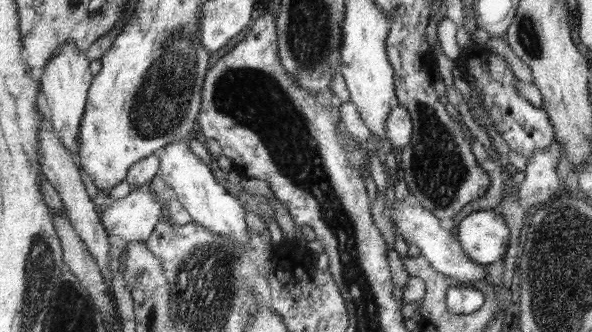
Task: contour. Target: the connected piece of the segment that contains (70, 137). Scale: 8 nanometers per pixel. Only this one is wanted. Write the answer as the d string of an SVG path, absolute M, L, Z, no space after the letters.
M66 43L43 66L43 70L40 73L40 90L41 94L45 96L44 104L47 108L48 117L53 122L58 138L62 139L62 144L70 150L70 154L74 155L74 162L77 163L78 170L81 170L82 178L84 179L85 187L89 191L90 198L93 200L94 206L98 206L98 212L100 212L101 206L110 198L110 194L94 187L92 179L84 173L82 164L80 164L80 157L78 157L81 141L81 120L84 117L85 106L87 105L86 94L89 94L88 88L92 88L90 82L93 82L92 72L90 72L90 62L86 58L86 53L81 51L74 43Z

